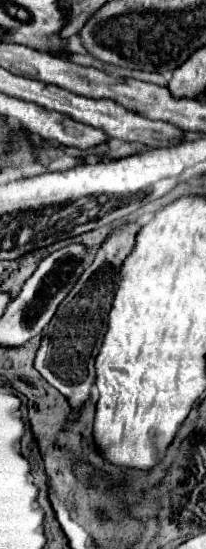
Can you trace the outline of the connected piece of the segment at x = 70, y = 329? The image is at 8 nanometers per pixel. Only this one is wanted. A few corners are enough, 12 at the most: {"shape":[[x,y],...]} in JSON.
{"shape":[[138,223],[102,243],[60,303],[36,371],[68,397],[90,395],[120,261]]}

